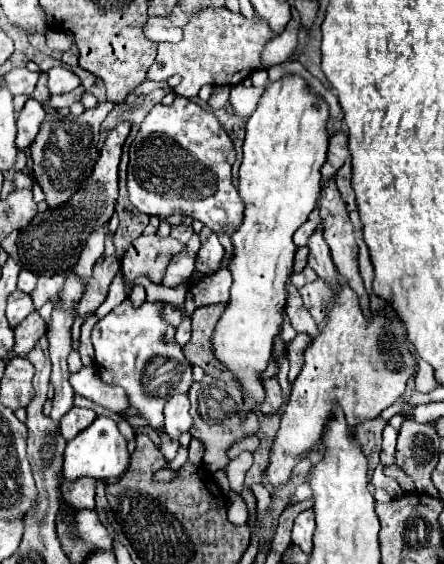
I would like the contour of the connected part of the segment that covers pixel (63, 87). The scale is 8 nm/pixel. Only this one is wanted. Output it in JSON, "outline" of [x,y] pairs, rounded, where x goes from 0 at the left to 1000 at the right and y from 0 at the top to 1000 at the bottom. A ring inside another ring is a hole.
{"outline":[[[126,117],[108,128],[113,167],[149,167],[149,163],[167,160],[171,152],[180,152],[180,138],[162,124]]]}

